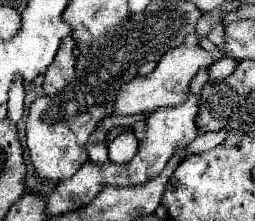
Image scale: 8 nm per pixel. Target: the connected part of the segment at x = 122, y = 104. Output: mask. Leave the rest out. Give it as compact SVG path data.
M178 46L162 56L158 66L148 76L136 76L116 96L116 108L114 114L118 116L132 116L142 112L154 112L162 106L176 106L182 104L188 96L188 84L198 74L200 68L210 68L218 56L212 56L214 60L208 60L208 52L202 46Z

